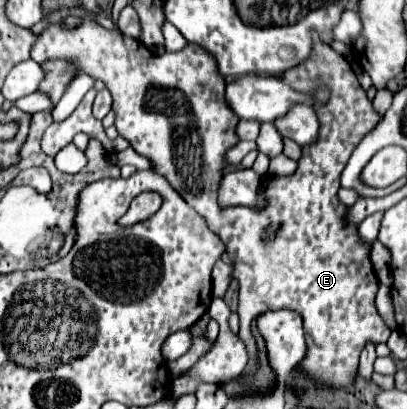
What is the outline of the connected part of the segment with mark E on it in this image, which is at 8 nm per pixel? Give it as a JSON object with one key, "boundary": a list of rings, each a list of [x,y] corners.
{"boundary":[[[92,17],[80,19],[82,23],[72,29],[62,27],[62,21],[50,23],[50,27],[46,27],[32,45],[30,57],[36,63],[44,63],[56,57],[72,59],[82,73],[88,73],[106,83],[114,97],[112,111],[116,113],[114,127],[118,129],[118,135],[124,137],[138,155],[146,157],[152,165],[152,171],[162,175],[180,193],[180,197],[206,219],[208,227],[224,241],[226,251],[234,261],[234,277],[240,281],[240,327],[250,327],[250,321],[256,315],[266,313],[270,309],[292,307],[294,311],[300,311],[304,319],[308,355],[298,367],[318,381],[336,387],[348,385],[350,379],[358,373],[358,359],[366,341],[374,339],[374,343],[386,343],[386,339],[390,337],[390,331],[374,305],[378,279],[370,263],[370,247],[358,241],[356,227],[344,223],[346,205],[342,205],[336,195],[340,189],[338,179],[348,163],[348,157],[362,141],[366,131],[374,129],[374,123],[382,119],[372,109],[372,101],[368,101],[366,91],[360,87],[352,67],[340,53],[322,43],[322,39],[314,39],[314,53],[304,63],[298,63],[296,67],[288,69],[282,77],[286,79],[286,83],[290,83],[290,87],[300,91],[312,91],[314,83],[326,83],[332,89],[330,101],[326,105],[316,107],[316,115],[320,121],[318,143],[314,143],[314,147],[302,149],[302,159],[298,161],[298,169],[294,175],[270,177],[262,183],[260,189],[270,201],[264,211],[254,211],[246,207],[220,207],[218,187],[226,169],[226,151],[239,142],[235,133],[239,118],[226,103],[226,79],[218,73],[218,63],[214,55],[210,55],[200,45],[192,43],[188,43],[186,49],[178,53],[166,51],[164,55],[154,55],[142,41],[126,37],[116,29],[104,29]]]}

